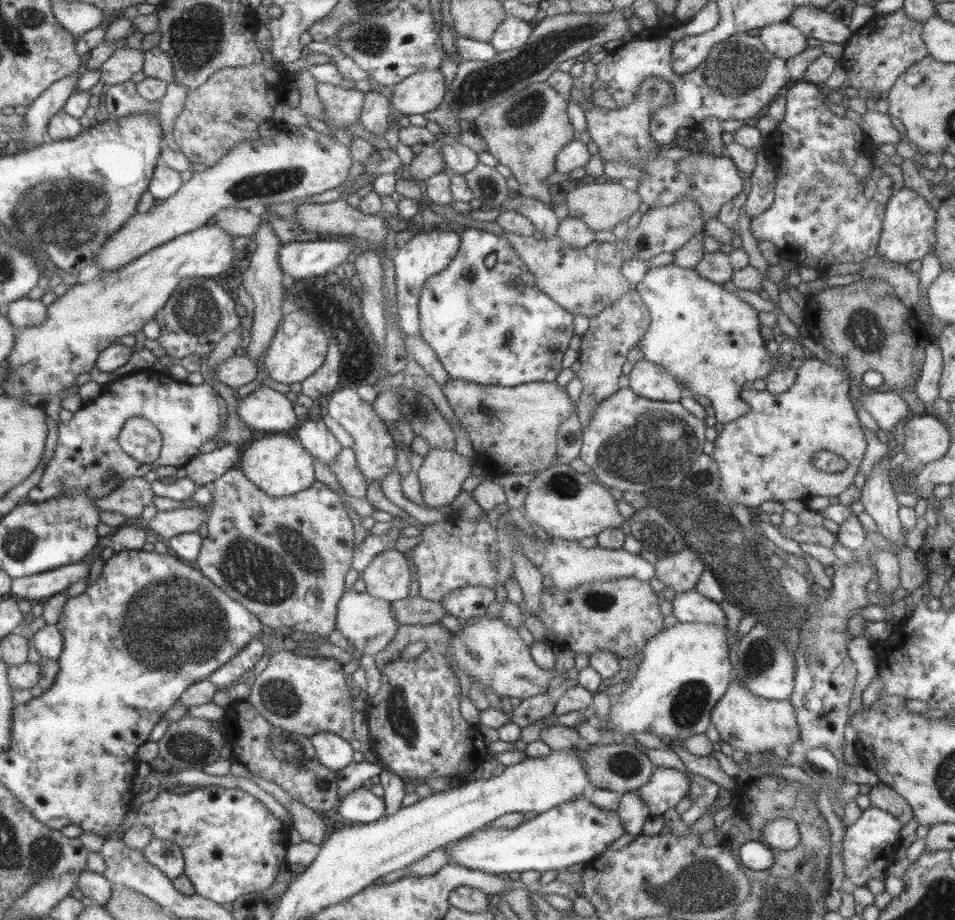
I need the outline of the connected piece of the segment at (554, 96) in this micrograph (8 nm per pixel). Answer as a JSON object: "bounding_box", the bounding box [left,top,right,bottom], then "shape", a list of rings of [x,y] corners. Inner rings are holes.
{"bounding_box":[471,81,574,205],"shape":[[[545,81],[531,82],[521,91],[483,109],[471,122],[472,129],[485,141],[486,152],[509,168],[519,184],[518,194],[538,198],[546,205],[551,198],[550,185],[545,185],[543,179],[554,172],[555,157],[562,146],[574,139],[565,98]]]}

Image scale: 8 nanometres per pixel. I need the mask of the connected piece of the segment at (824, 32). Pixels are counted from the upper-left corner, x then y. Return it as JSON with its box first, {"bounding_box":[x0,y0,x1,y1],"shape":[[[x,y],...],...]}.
{"bounding_box":[787,5,852,44],"shape":[[[809,5],[795,7],[787,22],[806,37],[817,38],[821,42],[844,44],[852,33],[838,13],[827,13]]]}

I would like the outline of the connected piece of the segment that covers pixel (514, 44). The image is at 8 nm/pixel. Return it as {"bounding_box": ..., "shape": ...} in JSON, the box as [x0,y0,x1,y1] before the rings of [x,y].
{"bounding_box":[488,15,532,53],"shape":[[[506,15],[498,27],[495,27],[494,32],[490,34],[488,43],[495,49],[496,53],[518,48],[527,40],[531,31],[532,27],[527,21]]]}

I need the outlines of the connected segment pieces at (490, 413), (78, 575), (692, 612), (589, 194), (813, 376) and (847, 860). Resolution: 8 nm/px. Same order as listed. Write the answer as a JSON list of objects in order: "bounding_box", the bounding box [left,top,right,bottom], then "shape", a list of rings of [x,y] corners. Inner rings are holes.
[{"bounding_box":[441,379,576,477],"shape":[[[447,379],[441,386],[441,392],[455,418],[465,429],[474,450],[475,462],[483,472],[492,477],[505,474],[535,474],[553,464],[555,439],[558,426],[563,423],[576,406],[569,401],[565,388],[551,382],[526,382],[517,386],[480,385],[463,379]]]},{"bounding_box":[10,561,89,602],"shape":[[[79,561],[37,575],[12,579],[10,596],[37,602],[41,598],[65,592],[70,584],[85,579],[88,574],[89,564]]]},{"bounding_box":[671,588,725,625],"shape":[[[694,588],[676,592],[671,602],[672,615],[679,622],[700,622],[712,625],[725,625],[725,617],[719,603],[705,598]]]},{"bounding_box":[563,182,640,231],"shape":[[[618,182],[614,183],[589,183],[577,185],[566,193],[563,201],[568,208],[568,216],[584,222],[592,231],[611,231],[615,224],[627,221],[629,216],[637,210],[640,203],[636,191],[623,187]]]},{"bounding_box":[711,355,866,512],"shape":[[[807,355],[801,366],[796,369],[793,384],[785,392],[773,394],[765,389],[741,389],[739,396],[748,404],[748,411],[723,425],[713,441],[711,457],[718,464],[720,474],[720,485],[714,499],[727,508],[736,502],[758,512],[759,505],[766,500],[779,503],[785,500],[801,500],[806,504],[814,496],[838,496],[843,492],[853,482],[866,445],[862,425],[847,397],[849,379],[851,380],[851,377],[846,372]],[[820,450],[835,453],[843,458],[846,462],[845,467],[834,473],[817,470],[810,463],[810,458]]]},{"bounding_box":[842,807,901,886],"shape":[[[869,807],[861,812],[861,816],[851,826],[845,828],[842,840],[842,856],[844,862],[844,876],[855,886],[866,886],[869,878],[884,877],[885,868],[897,856],[899,831],[901,822],[876,807]]]}]

